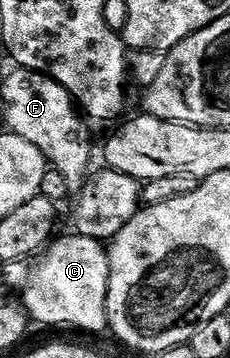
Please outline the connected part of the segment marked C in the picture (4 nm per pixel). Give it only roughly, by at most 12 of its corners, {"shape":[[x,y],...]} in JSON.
{"shape":[[56,238],[30,268],[34,322],[107,327],[107,247]]}

